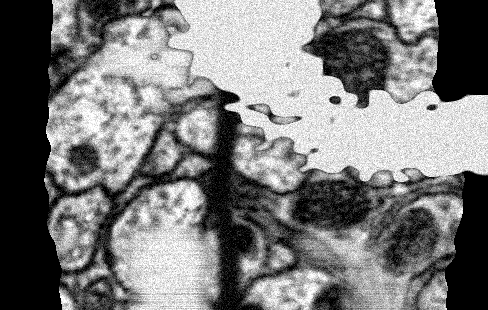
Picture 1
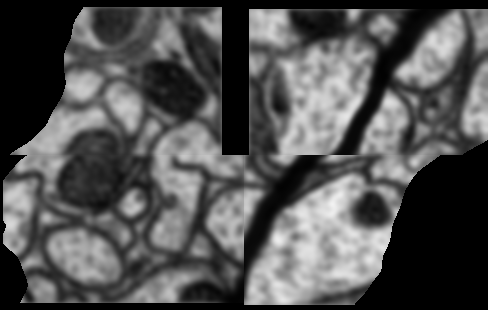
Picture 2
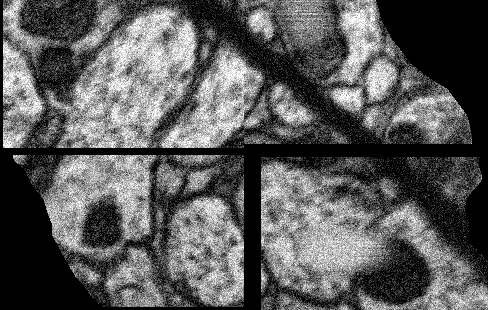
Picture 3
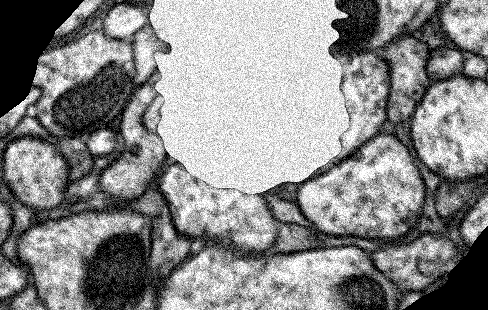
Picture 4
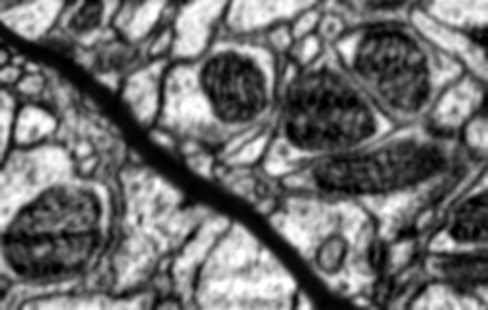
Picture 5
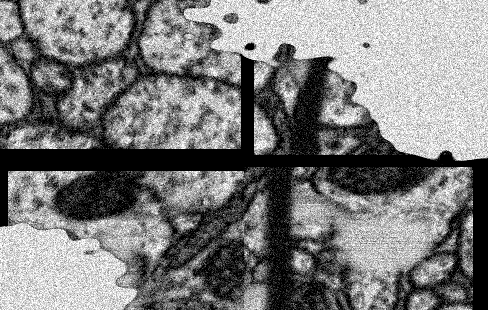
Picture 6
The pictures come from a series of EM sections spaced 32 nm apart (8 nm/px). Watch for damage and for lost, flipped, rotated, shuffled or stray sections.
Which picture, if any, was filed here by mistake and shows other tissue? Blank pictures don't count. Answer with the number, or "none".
5

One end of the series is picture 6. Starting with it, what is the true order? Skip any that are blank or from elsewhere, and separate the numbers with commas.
6, 4, 3, 2, 1

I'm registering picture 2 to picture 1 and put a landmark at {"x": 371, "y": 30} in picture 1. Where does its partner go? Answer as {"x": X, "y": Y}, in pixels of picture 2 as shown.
{"x": 60, "y": 197}

